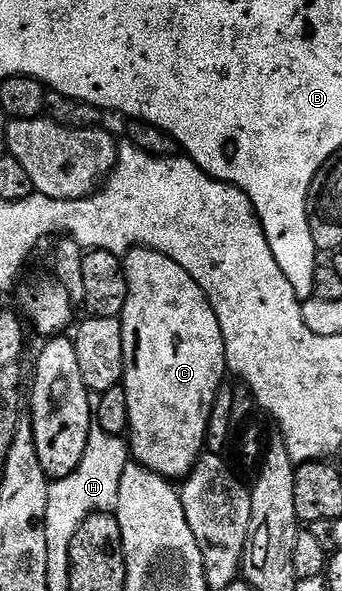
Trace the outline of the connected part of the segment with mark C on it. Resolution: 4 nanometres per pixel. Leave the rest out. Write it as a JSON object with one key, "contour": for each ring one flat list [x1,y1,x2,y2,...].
{"contour":[[133,248,126,253,123,260,123,269,127,275,127,301,121,317,123,321,123,341,125,342,125,370,123,371,121,387,125,390,125,398,129,398,129,426,127,427,129,452,134,463,144,464,157,475,166,476,168,480,175,482,180,478,186,478,198,462,199,457,204,455,211,407,217,398,220,386,224,384,225,377,228,375,225,338,221,334,221,322,217,322,217,314,213,310,209,298,201,290,201,286,197,286,197,282,193,282,193,278,189,278,189,274,185,274,185,270,181,270,181,266,177,266,177,262,173,262,173,258,169,258,160,252,154,252,152,248]]}

